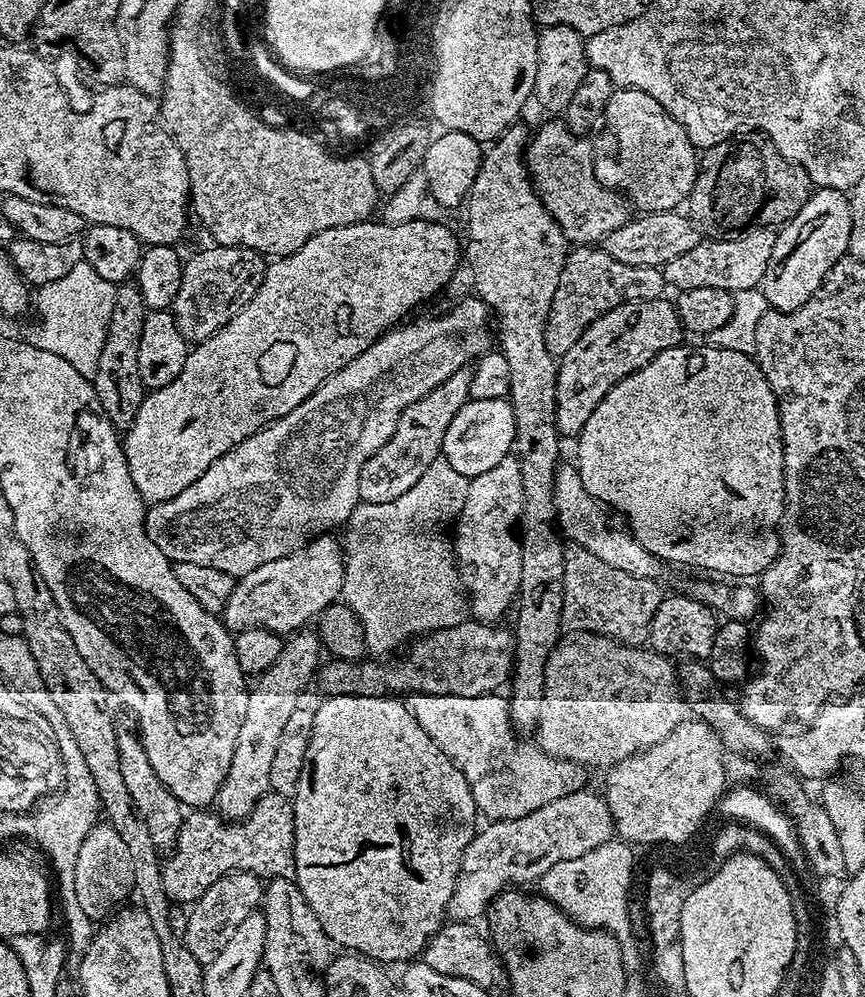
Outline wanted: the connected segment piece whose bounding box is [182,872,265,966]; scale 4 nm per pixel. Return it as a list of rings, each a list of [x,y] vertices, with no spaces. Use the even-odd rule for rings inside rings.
[[[231,872],[218,878],[218,882],[214,882],[214,886],[206,890],[206,894],[195,900],[190,908],[192,913],[184,924],[182,937],[185,946],[200,964],[205,966],[212,963],[225,949],[226,942],[234,935],[234,930],[249,918],[252,912],[261,907],[264,890],[265,885],[261,877],[249,872]]]

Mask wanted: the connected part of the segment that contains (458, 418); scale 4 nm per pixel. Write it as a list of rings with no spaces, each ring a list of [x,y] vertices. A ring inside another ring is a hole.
[[[482,398],[481,400],[468,399],[454,414],[454,422],[446,430],[442,459],[450,462],[458,474],[474,477],[483,474],[502,462],[513,451],[516,442],[514,430],[514,410],[512,403],[506,398]]]

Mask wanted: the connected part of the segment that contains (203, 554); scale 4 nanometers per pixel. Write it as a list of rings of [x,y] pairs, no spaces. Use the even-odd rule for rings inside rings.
[[[472,294],[441,316],[408,323],[401,323],[379,336],[354,358],[354,362],[326,378],[302,406],[290,410],[281,420],[266,425],[234,450],[222,454],[222,458],[218,458],[198,482],[186,486],[182,494],[151,505],[144,514],[150,542],[154,542],[173,564],[195,562],[197,566],[214,566],[214,570],[226,570],[226,574],[239,578],[250,574],[250,570],[258,570],[258,566],[266,566],[266,562],[274,562],[274,558],[294,554],[294,550],[315,536],[347,525],[352,511],[361,503],[358,474],[362,474],[362,466],[366,466],[368,459],[390,442],[402,410],[430,394],[430,390],[446,382],[450,374],[467,369],[494,344],[494,320],[490,309]]]

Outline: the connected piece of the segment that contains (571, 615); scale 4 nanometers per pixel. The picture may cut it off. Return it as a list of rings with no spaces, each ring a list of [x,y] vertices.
[[[571,542],[565,543],[562,610],[565,629],[596,632],[622,644],[644,646],[649,643],[654,614],[664,597],[657,581],[634,578],[634,574],[626,574],[626,570],[614,570],[614,566],[606,566],[602,558],[590,554],[590,550],[582,550],[582,546]]]

